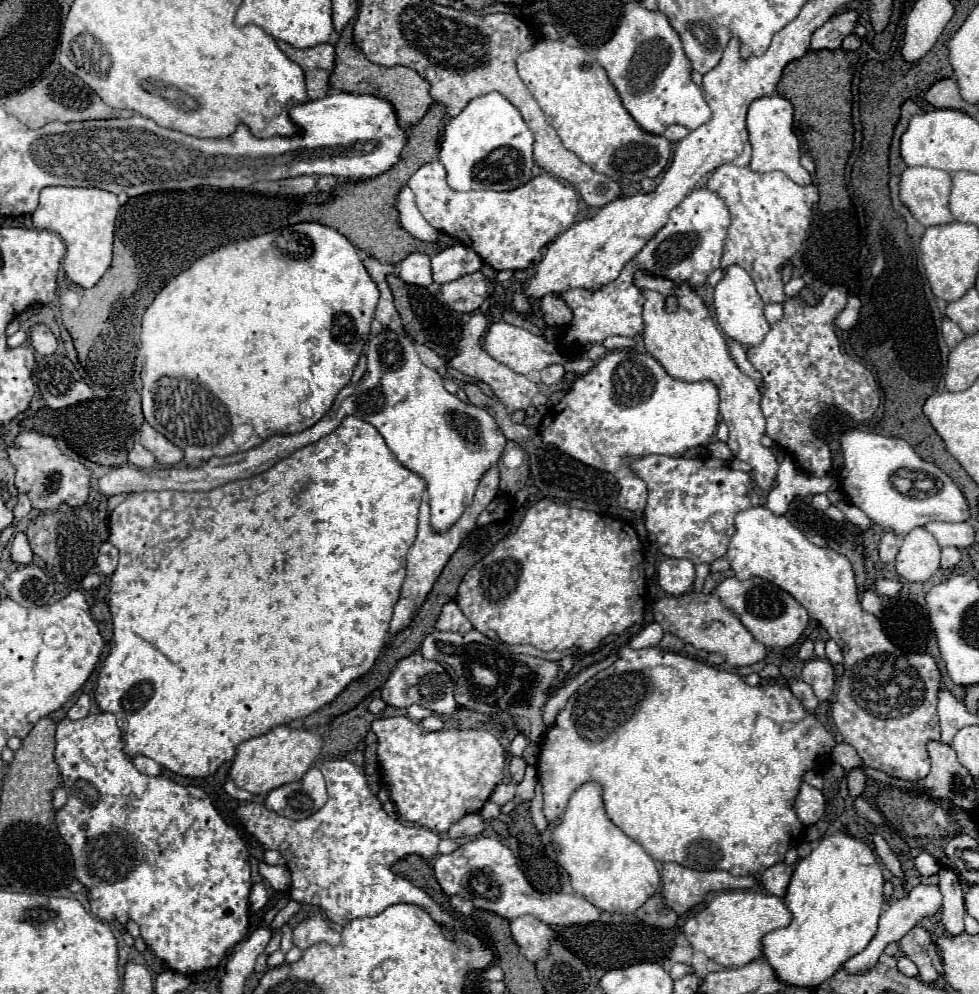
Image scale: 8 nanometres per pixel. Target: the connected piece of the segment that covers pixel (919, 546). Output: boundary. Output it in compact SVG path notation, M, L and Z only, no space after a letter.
M915 527L897 553L897 575L905 581L927 581L939 569L939 551L937 539L925 527Z

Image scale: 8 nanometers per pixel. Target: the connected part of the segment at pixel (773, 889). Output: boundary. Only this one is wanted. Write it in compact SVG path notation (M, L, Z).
M777 863L761 875L761 883L767 889L767 893L771 893L775 897L785 897L791 875L793 875L793 867L785 865L785 863Z

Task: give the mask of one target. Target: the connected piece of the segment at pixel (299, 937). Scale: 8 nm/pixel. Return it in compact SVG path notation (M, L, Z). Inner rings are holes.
M315 913L313 917L305 919L303 923L299 923L293 929L293 941L299 949L305 951L311 945L321 943L321 941L325 941L329 945L337 945L341 941L341 935L337 931L333 931L319 913Z

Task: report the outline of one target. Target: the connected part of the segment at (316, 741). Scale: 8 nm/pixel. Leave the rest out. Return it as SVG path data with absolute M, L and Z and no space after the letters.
M289 725L273 727L269 733L249 739L237 747L237 755L233 759L231 777L233 781L249 791L249 793L269 793L285 783L299 781L305 771L311 767L315 757L323 747L323 737L319 733L311 733L307 729L291 729Z

